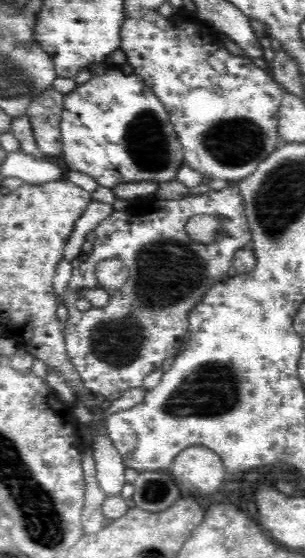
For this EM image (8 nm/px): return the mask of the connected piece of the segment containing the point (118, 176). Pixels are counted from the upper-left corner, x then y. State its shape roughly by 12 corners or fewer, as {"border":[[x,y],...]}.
{"border":[[110,67],[65,95],[64,164],[99,186],[176,180],[160,99]]}

